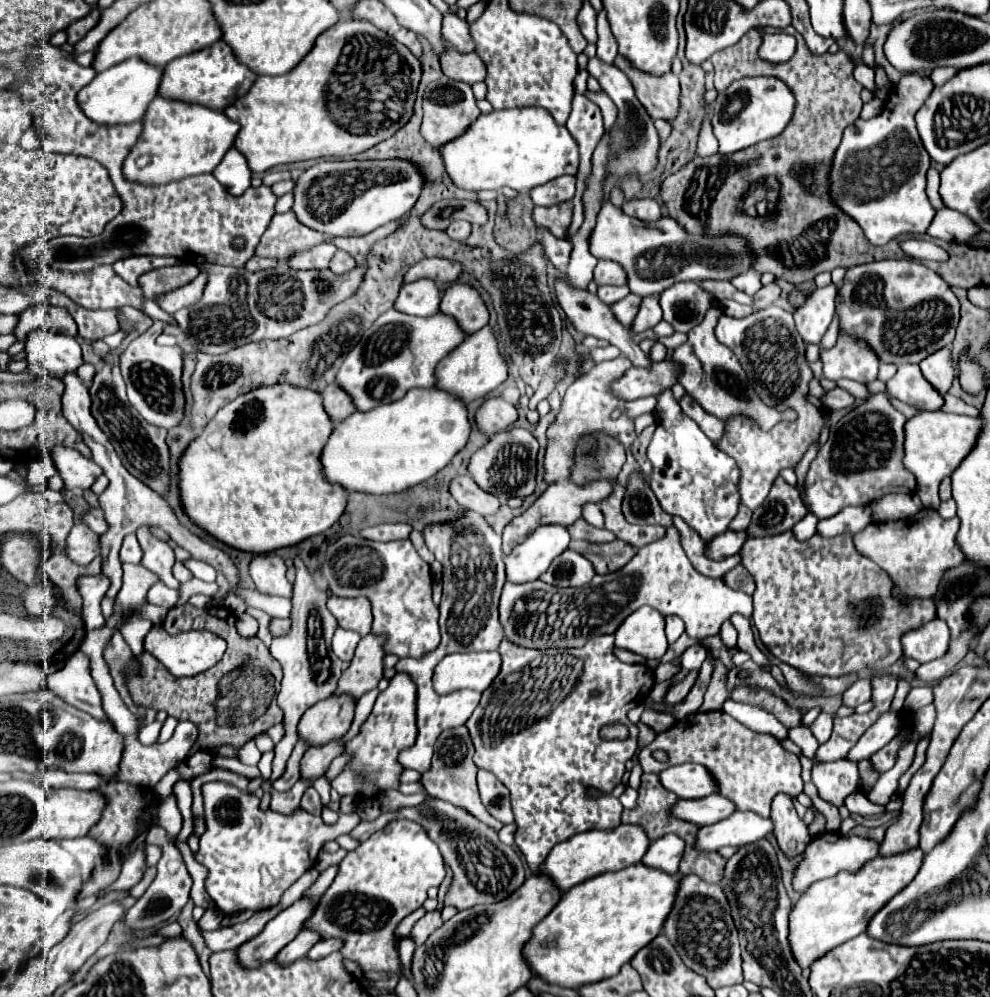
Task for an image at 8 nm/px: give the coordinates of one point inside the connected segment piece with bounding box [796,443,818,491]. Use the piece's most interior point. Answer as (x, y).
(803, 467)

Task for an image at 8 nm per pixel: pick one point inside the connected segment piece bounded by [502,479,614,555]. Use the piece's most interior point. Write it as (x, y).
(562, 503)

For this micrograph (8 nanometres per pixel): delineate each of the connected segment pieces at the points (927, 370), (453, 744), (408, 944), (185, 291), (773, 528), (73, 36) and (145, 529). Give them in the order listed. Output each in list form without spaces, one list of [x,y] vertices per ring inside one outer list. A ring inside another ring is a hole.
[[[940,349],[934,355],[928,355],[922,363],[920,363],[922,375],[926,377],[928,383],[934,385],[934,389],[944,395],[954,381],[954,367],[952,367],[952,357],[948,349]]]
[[[464,725],[442,731],[442,735],[438,737],[438,743],[434,745],[432,767],[430,767],[428,773],[422,775],[422,785],[424,785],[424,789],[430,797],[454,803],[456,807],[462,807],[462,809],[474,813],[482,823],[486,823],[488,827],[498,831],[502,827],[502,823],[492,819],[492,815],[486,811],[486,807],[480,801],[480,793],[478,793],[478,785],[476,785],[478,767],[474,765],[472,755],[474,755],[474,745],[472,745],[468,729]]]
[[[404,937],[399,941],[400,960],[404,969],[404,973],[407,979],[410,981],[412,979],[410,967],[415,948],[416,946],[414,945],[414,941],[412,941],[412,939],[409,937]]]
[[[206,273],[198,275],[190,285],[184,285],[182,289],[176,289],[176,291],[172,291],[172,293],[166,293],[166,297],[162,297],[162,299],[158,301],[158,305],[172,315],[172,313],[176,313],[176,311],[182,309],[182,307],[194,305],[194,303],[202,297],[204,285],[206,285]]]
[[[778,477],[772,485],[772,491],[764,499],[764,503],[754,511],[748,533],[752,537],[774,535],[792,529],[804,515],[806,507],[802,503],[800,491],[788,485],[782,477]]]
[[[94,9],[94,11],[90,11],[90,15],[78,19],[76,23],[72,23],[72,25],[66,29],[66,33],[68,33],[68,43],[72,43],[72,45],[78,43],[78,39],[82,39],[92,27],[96,27],[98,19],[100,19],[100,11]]]
[[[142,525],[142,527],[136,531],[136,535],[138,535],[140,547],[142,547],[142,551],[144,551],[142,565],[144,565],[146,569],[154,571],[154,573],[160,577],[160,581],[164,581],[168,587],[178,589],[180,583],[172,577],[172,565],[174,565],[174,561],[176,561],[172,547],[170,547],[166,541],[158,539],[148,525]]]

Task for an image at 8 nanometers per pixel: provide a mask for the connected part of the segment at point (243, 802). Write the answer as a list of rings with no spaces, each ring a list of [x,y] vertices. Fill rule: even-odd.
[[[206,783],[202,793],[206,833],[200,837],[200,851],[194,857],[208,867],[206,891],[224,915],[262,911],[278,905],[282,893],[314,865],[320,849],[360,823],[356,811],[350,815],[342,813],[336,825],[326,825],[304,809],[292,817],[270,809],[260,811],[258,797],[246,795],[226,783]]]

